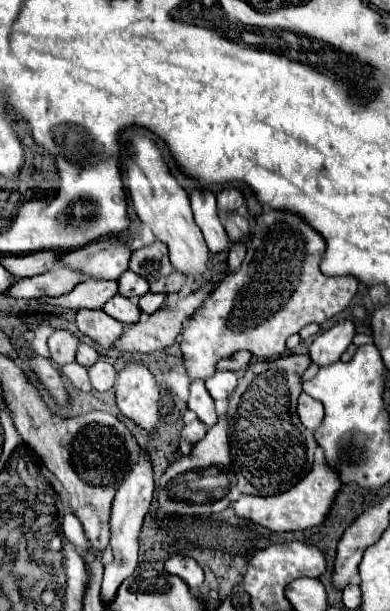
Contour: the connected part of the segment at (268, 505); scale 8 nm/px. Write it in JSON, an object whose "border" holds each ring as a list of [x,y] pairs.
{"border":[[[324,460],[320,464],[314,464],[314,468],[288,492],[282,492],[278,496],[240,496],[230,506],[236,516],[256,522],[272,532],[296,532],[320,526],[328,518],[342,486],[344,484],[338,470]]]}

